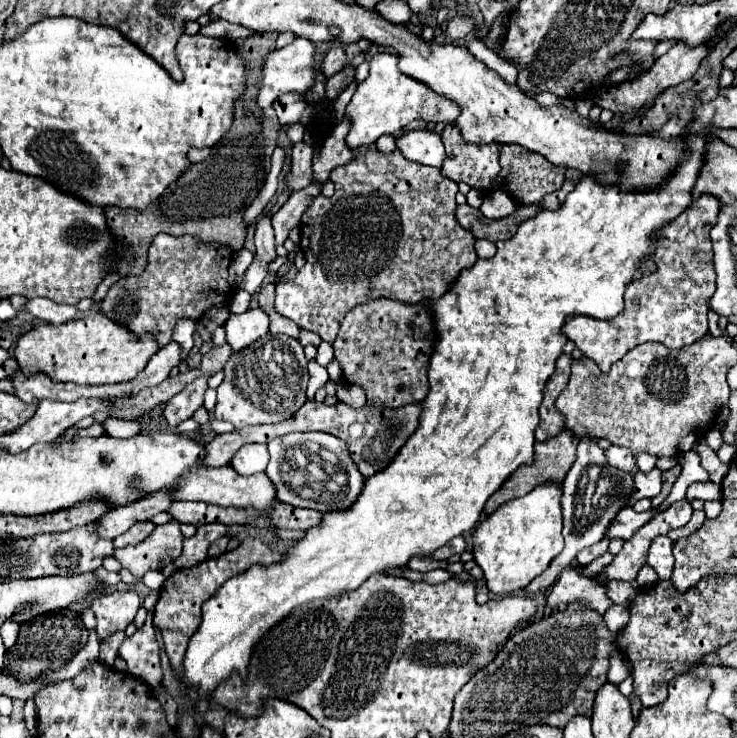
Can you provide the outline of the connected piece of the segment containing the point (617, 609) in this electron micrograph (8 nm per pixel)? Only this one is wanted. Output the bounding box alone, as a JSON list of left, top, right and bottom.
[604,606,630,634]

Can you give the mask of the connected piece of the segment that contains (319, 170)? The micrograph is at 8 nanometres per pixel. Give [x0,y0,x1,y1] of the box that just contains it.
[314,116,354,182]

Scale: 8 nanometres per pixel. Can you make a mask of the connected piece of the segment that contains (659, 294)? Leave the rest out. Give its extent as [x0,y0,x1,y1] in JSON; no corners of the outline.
[564,194,720,372]

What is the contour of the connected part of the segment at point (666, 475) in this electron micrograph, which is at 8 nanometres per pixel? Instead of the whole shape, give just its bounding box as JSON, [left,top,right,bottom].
[652,466,680,506]

